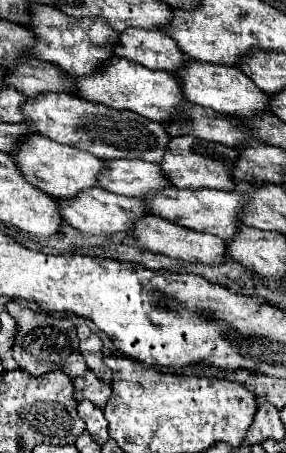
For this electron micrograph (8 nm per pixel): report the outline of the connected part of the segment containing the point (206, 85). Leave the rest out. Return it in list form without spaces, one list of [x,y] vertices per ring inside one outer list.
[[[186,60],[186,64],[178,72],[174,72],[174,76],[180,80],[182,96],[192,104],[212,108],[216,112],[230,114],[230,116],[252,116],[254,112],[268,110],[268,96],[264,96],[264,92],[256,88],[252,80],[234,66]]]

